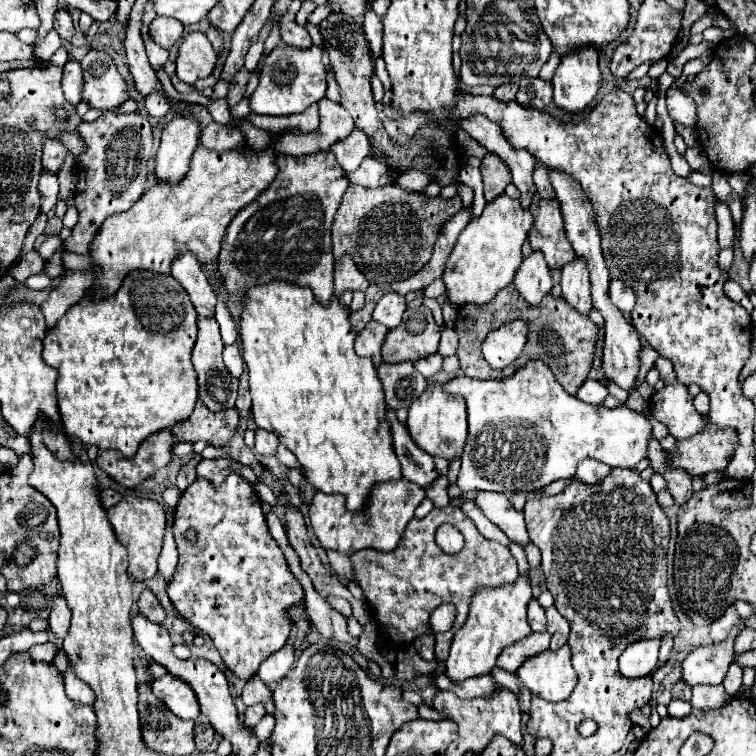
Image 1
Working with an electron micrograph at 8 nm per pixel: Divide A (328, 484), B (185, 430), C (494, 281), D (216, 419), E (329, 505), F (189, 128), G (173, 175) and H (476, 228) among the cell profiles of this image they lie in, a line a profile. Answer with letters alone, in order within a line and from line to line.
A
B D
C H
E
F G

